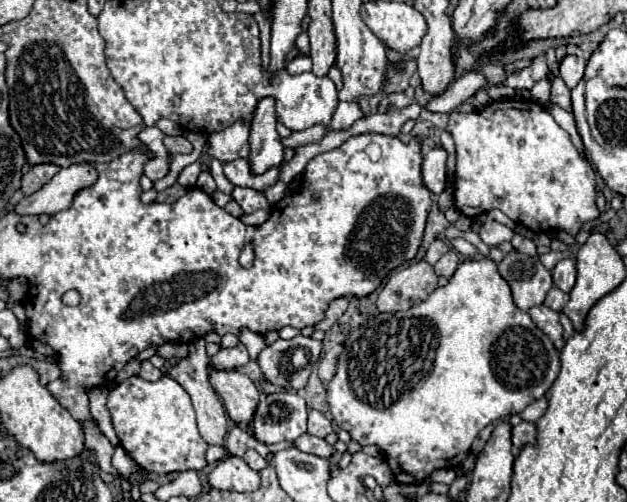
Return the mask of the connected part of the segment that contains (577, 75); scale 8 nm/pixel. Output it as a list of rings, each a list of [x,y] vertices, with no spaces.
[[[565,56],[565,60],[559,66],[559,72],[569,88],[575,88],[581,82],[583,72],[585,72],[585,64],[587,64],[587,60],[581,56]]]

